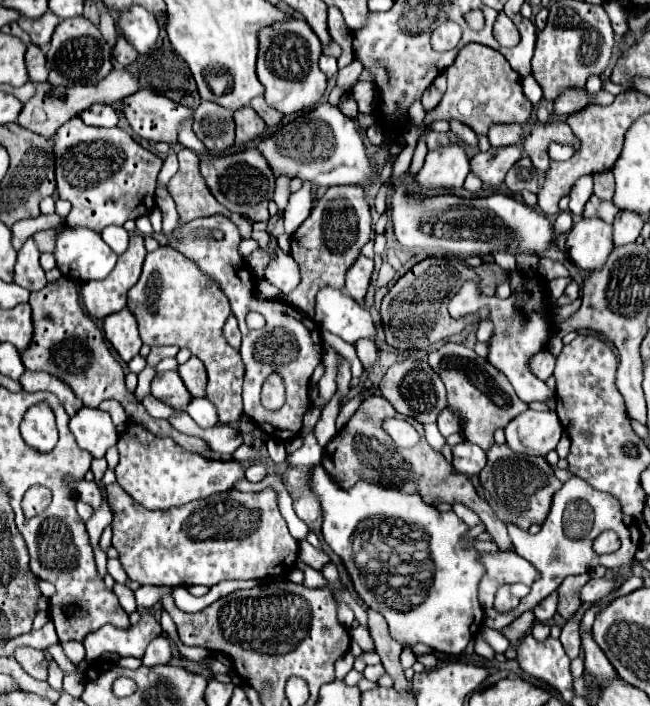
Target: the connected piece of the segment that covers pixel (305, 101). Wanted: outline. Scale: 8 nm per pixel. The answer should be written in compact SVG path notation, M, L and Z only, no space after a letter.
M289 18L289 20L283 20L283 24L269 24L267 28L259 30L257 78L265 86L265 102L285 116L297 114L315 106L327 88L327 76L323 76L323 72L319 70L319 56L321 56L321 42L305 20Z

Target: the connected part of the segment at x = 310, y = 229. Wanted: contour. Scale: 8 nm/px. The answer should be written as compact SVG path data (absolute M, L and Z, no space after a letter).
M347 184L347 186L331 186L327 192L315 202L309 218L297 228L291 238L291 256L299 264L301 282L299 286L285 296L289 304L301 314L313 318L315 314L315 294L323 286L333 286L343 290L345 272L361 254L361 246L371 238L371 214L369 206L363 198L363 188Z

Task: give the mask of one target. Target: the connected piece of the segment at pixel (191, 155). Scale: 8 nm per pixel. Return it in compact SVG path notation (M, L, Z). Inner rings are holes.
M181 148L181 150L177 152L177 156L179 156L179 170L177 170L177 174L169 180L167 188L169 188L169 192L171 192L171 196L173 196L175 204L177 204L179 224L185 226L187 222L191 222L191 220L195 220L195 218L223 214L223 216L231 218L231 220L237 224L241 238L251 238L251 222L249 222L247 218L243 218L241 214L229 212L229 210L227 210L225 206L221 206L221 204L215 200L215 196L209 192L209 188L207 188L207 184L205 184L205 180L203 180L203 176L201 176L201 172L199 172L199 156L197 156L195 152L187 150L187 148Z

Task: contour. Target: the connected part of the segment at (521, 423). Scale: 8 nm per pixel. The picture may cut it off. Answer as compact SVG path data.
M525 410L515 416L505 428L507 446L525 456L547 456L547 452L555 450L563 426L555 412L535 412Z

